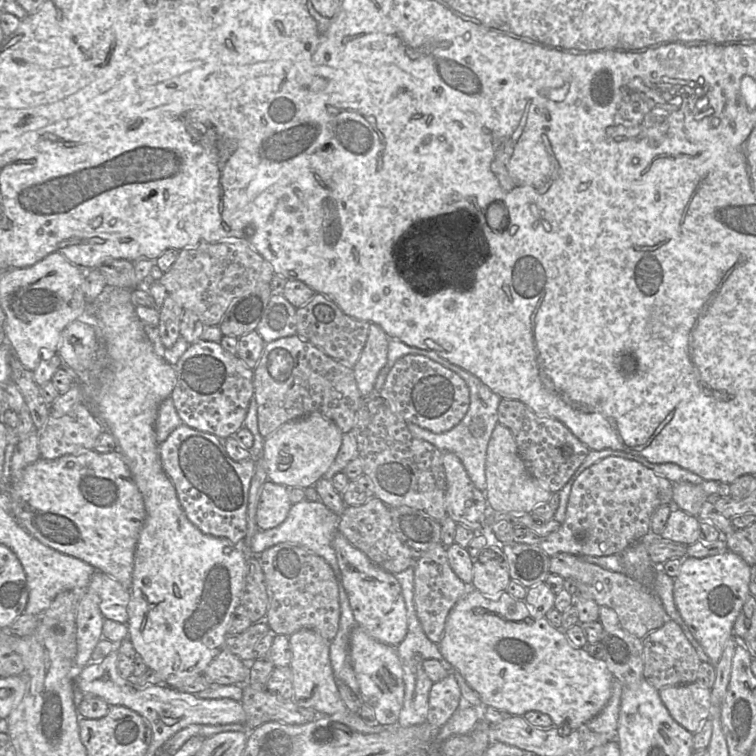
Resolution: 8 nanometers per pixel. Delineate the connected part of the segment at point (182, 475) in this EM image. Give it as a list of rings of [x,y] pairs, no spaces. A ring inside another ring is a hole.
[[[183,423],[159,444],[160,460],[187,518],[204,534],[227,538],[235,545],[242,545],[247,532],[249,489],[256,461],[251,457],[242,461],[232,460],[224,441],[224,438]]]

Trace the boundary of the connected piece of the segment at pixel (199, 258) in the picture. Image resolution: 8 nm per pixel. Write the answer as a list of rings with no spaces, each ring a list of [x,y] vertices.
[[[221,241],[186,247],[179,251],[178,257],[171,268],[164,272],[157,281],[161,283],[178,305],[184,310],[191,310],[207,326],[220,324],[226,311],[234,301],[243,294],[260,287],[270,285],[274,275],[272,266],[252,247],[240,241]]]

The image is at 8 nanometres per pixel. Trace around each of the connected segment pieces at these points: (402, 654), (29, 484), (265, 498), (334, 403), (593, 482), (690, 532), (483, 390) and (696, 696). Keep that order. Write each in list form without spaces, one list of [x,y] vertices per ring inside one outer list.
[[[415,563],[406,570],[393,574],[401,585],[406,613],[407,613],[407,634],[404,640],[397,646],[397,653],[400,658],[403,669],[403,679],[405,685],[404,703],[400,711],[397,725],[401,727],[410,727],[423,724],[427,721],[429,710],[429,694],[434,682],[427,676],[423,662],[426,659],[436,659],[450,674],[454,675],[455,668],[443,657],[439,646],[431,642],[422,627],[422,624],[417,616],[414,603],[414,575]]]
[[[116,449],[109,453],[98,453],[95,450],[90,450],[80,454],[64,455],[53,460],[39,458],[23,470],[18,480],[10,483],[8,486],[8,495],[9,512],[23,529],[38,539],[42,544],[90,564],[97,571],[106,573],[116,579],[126,589],[131,589],[133,581],[134,554],[140,530],[146,516],[146,510],[142,494],[131,476],[131,472],[125,462],[124,456],[119,450]]]
[[[266,481],[261,490],[256,519],[259,530],[269,530],[282,524],[288,516],[292,503],[290,488]]]
[[[297,334],[265,343],[262,355],[253,369],[254,398],[257,403],[258,428],[262,437],[267,438],[284,423],[319,412],[332,420],[343,434],[350,432],[356,421],[362,396],[357,387],[353,368],[332,359],[310,342]]]
[[[608,456],[592,464],[575,479],[567,503],[566,516],[559,529],[541,537],[539,546],[552,557],[558,553],[577,556],[621,554],[651,531],[654,511],[661,505],[673,504],[673,483],[643,464],[618,456]]]
[[[672,506],[667,523],[660,536],[687,546],[693,544],[700,539],[699,519]]]
[[[389,339],[388,343],[388,354],[387,354],[387,363],[380,370],[373,390],[379,391],[382,389],[385,379],[388,372],[393,367],[395,362],[408,354],[422,355],[426,356],[429,359],[441,364],[442,366],[454,371],[457,373],[463,380],[467,383],[470,393],[470,405],[466,415],[463,419],[452,429],[443,432],[443,433],[434,433],[427,429],[424,429],[416,424],[407,423],[410,433],[419,439],[423,439],[442,451],[450,451],[456,454],[461,462],[463,463],[471,481],[477,489],[485,493],[486,490],[486,451],[488,443],[491,437],[491,434],[498,423],[498,406],[501,401],[501,397],[494,393],[486,384],[484,384],[478,377],[464,370],[458,365],[455,365],[440,357],[433,351],[420,349],[417,347],[409,346],[399,339]]]
[[[698,681],[664,687],[659,695],[671,717],[693,734],[712,715],[711,689]]]

